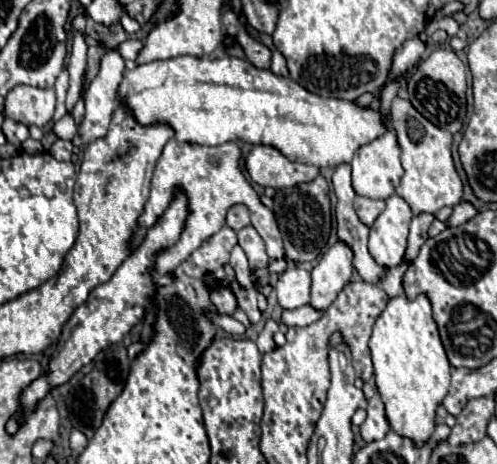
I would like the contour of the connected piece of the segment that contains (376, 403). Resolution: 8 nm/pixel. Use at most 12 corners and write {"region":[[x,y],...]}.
{"region":[[380,394],[368,400],[360,426],[366,442],[382,440],[390,426]]}

